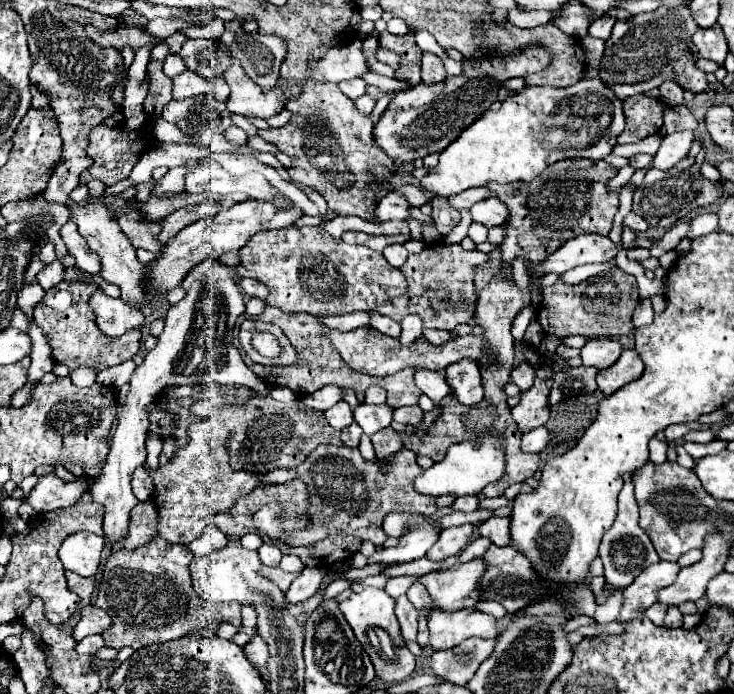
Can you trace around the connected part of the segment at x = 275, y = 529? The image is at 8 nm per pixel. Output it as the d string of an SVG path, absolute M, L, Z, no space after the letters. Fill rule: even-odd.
M321 444L297 468L281 468L281 470L263 474L265 484L283 484L293 478L301 478L309 488L311 522L300 529L294 529L291 533L281 532L279 504L263 506L257 512L257 516L253 516L253 520L255 520L255 526L261 532L265 532L269 538L283 540L285 544L293 547L308 546L323 540L325 536L335 536L335 534L351 534L351 536L359 536L361 540L371 540L373 544L383 544L387 540L383 532L383 518L389 512L423 512L429 516L437 512L435 498L423 496L413 488L413 480L421 472L423 470L415 462L415 452L407 448L383 460L377 458L373 462L367 462L357 448L351 450L345 446ZM385 464L389 464L387 472L383 472Z

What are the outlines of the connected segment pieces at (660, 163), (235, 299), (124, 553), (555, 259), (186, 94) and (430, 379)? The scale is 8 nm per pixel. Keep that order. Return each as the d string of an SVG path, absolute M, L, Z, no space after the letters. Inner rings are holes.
M683 130L683 132L675 132L671 136L665 136L661 142L661 148L653 156L651 168L657 168L657 170L673 168L689 152L691 140L693 140L691 130Z
M207 258L203 262L199 262L183 280L183 290L187 292L185 300L181 300L179 304L171 306L171 310L167 312L165 318L165 330L159 336L157 346L149 352L149 356L145 356L145 362L141 366L137 366L137 370L131 376L131 390L127 396L126 404L119 406L117 419L117 430L113 434L111 440L111 452L107 456L107 464L103 466L103 474L99 480L95 480L93 488L91 488L91 498L99 504L105 506L105 518L103 518L103 532L105 532L105 540L107 542L119 542L127 536L127 528L129 528L129 512L131 508L139 502L135 498L135 494L131 492L131 472L141 466L145 462L145 436L147 436L147 428L149 428L149 420L147 420L148 407L159 398L159 392L167 386L173 384L221 384L221 386L247 386L259 394L271 394L271 388L267 382L263 382L259 376L253 374L253 370L249 370L245 366L245 362L241 360L239 350L233 346L233 328L235 328L235 320L239 314L243 314L245 310L245 298L241 294L241 290L237 288L235 276L233 276L233 268L219 264L215 258Z
M159 536L137 550L119 550L111 554L103 568L103 580L99 584L99 594L95 600L95 606L105 610L113 618L113 626L103 632L107 648L121 650L129 646L133 650L139 650L155 642L177 640L191 632L209 630L209 624L213 624L213 628L217 630L223 620L235 626L237 622L241 622L241 606L237 604L219 604L217 616L221 618L215 620L217 604L201 600L193 592L189 568L181 568L189 566L191 560L193 554L189 548L181 544L169 544Z
M585 234L585 236L575 236L567 240L557 252L553 252L539 268L539 272L553 272L553 274L563 274L575 266L583 264L593 264L593 262L609 262L623 250L621 244L611 242L607 236L597 236L597 234Z
M183 72L177 78L173 78L173 98L177 100L185 100L191 96L211 96L213 94L213 86L195 72Z
M415 368L415 384L435 404L439 404L451 392L451 386L447 384L443 372L435 372L435 370L427 370L427 368Z

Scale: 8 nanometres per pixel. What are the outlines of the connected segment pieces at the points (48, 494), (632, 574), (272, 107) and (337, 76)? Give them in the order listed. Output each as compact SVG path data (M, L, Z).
M47 474L39 478L33 492L27 496L27 502L37 512L59 510L73 506L87 490L89 490L87 478L75 478L73 482L65 482L55 474Z
M635 472L625 474L625 484L623 484L623 490L619 494L619 514L617 514L613 526L603 534L603 540L599 546L599 558L603 560L603 566L605 566L605 580L607 580L607 584L617 586L617 588L625 588L645 568L649 568L649 564L659 562L659 556L657 556L649 536L645 532L641 532L639 522L637 522L639 510L637 510L635 498L633 498L633 474Z
M219 40L219 50L223 50L227 56L231 56L231 68L225 70L223 78L231 88L231 96L227 100L227 108L235 114L241 116L257 116L257 118L269 118L277 112L283 110L285 104L285 96L297 96L301 92L299 86L289 86L285 88L283 82L279 80L279 86L271 92L261 92L259 86L243 72L241 64L237 64L237 58L229 52L229 48L225 48L225 44L221 44Z
M355 38L345 46L331 48L323 60L311 66L311 76L321 82L361 78L365 72L369 72L369 60L363 54L361 38Z

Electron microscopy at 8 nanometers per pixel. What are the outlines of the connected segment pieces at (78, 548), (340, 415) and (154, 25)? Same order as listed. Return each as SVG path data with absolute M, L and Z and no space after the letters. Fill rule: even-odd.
M91 532L71 534L59 548L59 560L67 570L79 576L95 576L103 544L105 544L103 536Z
M341 400L341 402L337 402L333 408L329 408L329 410L325 412L325 418L327 418L327 422L329 422L335 430L343 430L343 428L347 428L349 424L353 424L353 412L351 412L351 408L349 408L349 404L347 404L345 400Z
M157 18L157 20L149 22L149 24L145 26L145 30L149 32L149 36L153 36L153 40L163 40L163 38L167 38L169 34L173 34L173 32L177 32L179 28L185 28L185 26L189 26L189 24L191 24L191 22L181 22L181 20L175 22L175 18L169 18L169 20Z

